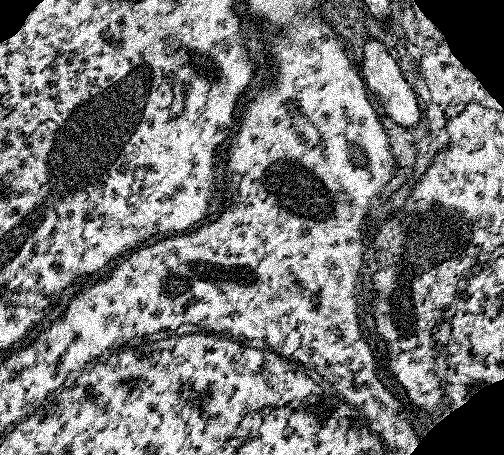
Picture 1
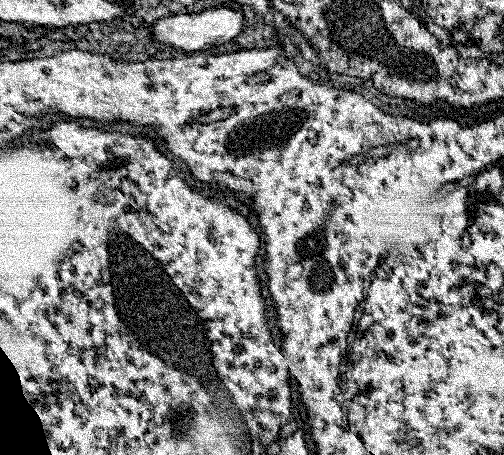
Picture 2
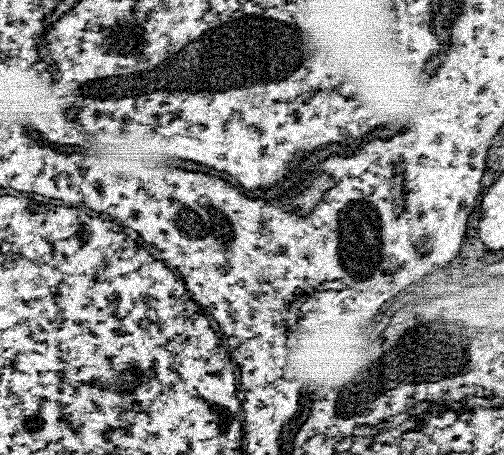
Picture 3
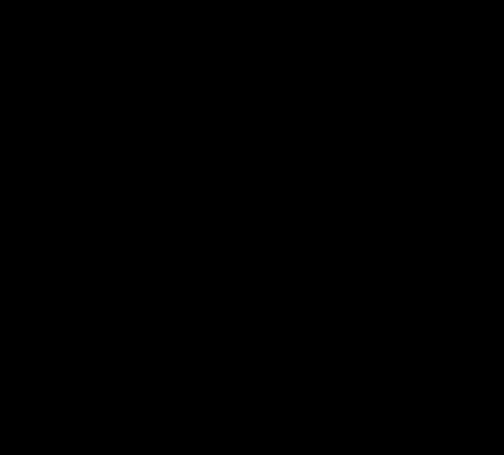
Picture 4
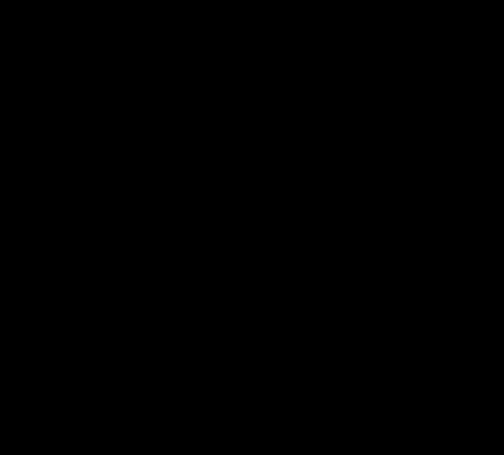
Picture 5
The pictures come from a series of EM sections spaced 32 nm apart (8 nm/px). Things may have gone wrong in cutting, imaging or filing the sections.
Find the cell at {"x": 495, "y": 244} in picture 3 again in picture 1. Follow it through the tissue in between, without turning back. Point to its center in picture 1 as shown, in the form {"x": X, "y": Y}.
{"x": 387, "y": 83}

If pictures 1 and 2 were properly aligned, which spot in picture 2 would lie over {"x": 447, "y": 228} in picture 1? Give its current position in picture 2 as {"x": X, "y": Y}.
{"x": 352, "y": 5}

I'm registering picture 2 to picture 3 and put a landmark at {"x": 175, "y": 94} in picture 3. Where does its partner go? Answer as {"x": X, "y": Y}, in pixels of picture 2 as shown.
{"x": 217, "y": 357}

